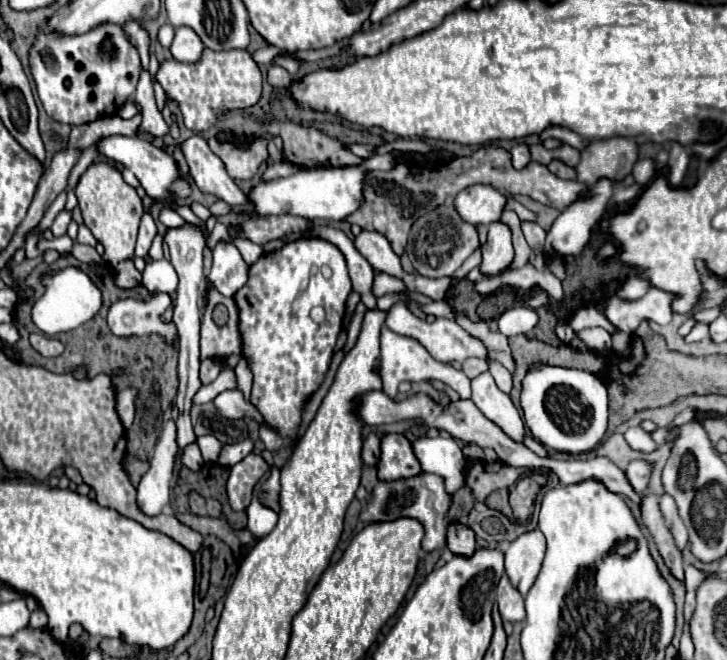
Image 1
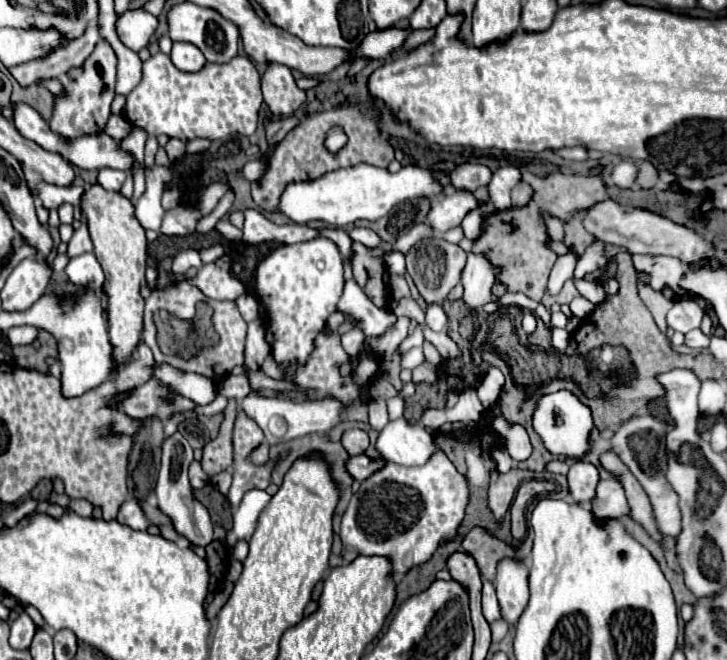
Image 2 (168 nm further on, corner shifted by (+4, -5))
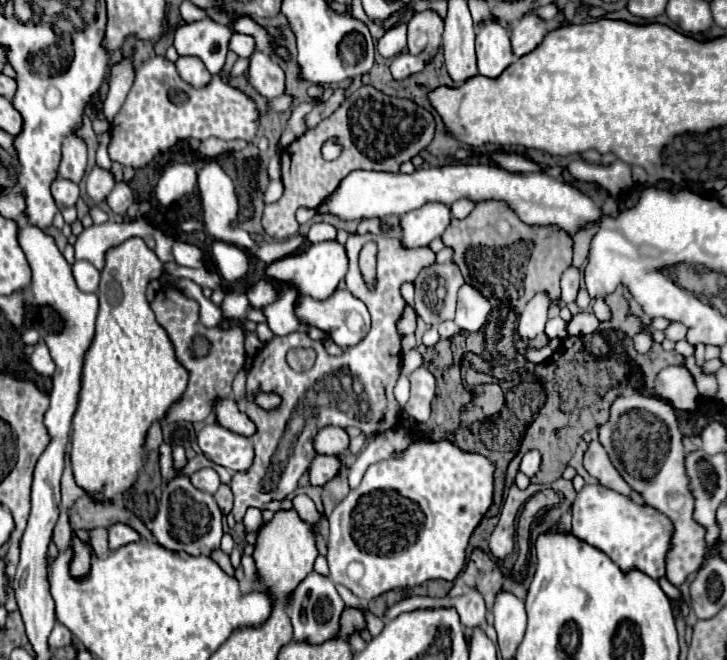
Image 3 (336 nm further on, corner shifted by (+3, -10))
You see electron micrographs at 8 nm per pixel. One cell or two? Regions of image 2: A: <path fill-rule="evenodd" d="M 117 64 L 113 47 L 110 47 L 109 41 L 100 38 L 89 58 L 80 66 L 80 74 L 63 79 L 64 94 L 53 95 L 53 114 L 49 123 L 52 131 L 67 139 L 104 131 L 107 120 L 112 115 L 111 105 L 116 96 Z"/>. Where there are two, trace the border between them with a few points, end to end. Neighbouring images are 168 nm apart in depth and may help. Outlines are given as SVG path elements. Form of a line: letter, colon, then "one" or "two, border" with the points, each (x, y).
A: one

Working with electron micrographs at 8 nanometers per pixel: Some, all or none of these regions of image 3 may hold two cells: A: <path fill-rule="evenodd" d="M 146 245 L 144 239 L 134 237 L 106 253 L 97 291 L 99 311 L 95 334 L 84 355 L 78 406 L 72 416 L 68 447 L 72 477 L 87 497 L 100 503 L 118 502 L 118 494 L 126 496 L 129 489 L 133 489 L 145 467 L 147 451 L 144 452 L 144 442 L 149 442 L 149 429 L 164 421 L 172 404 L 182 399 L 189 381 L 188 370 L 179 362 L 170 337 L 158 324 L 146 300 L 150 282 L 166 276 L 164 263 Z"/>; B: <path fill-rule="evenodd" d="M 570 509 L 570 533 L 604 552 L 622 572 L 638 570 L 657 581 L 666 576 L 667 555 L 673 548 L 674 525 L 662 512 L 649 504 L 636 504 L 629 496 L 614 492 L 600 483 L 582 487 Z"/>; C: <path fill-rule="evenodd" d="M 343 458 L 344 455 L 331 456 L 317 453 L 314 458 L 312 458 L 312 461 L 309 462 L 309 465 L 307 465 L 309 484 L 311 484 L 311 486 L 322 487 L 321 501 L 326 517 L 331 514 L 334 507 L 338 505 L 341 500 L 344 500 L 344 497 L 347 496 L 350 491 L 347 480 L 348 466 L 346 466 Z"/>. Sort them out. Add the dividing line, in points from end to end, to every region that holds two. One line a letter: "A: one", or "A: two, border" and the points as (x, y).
A: one
B: one
C: two, border (337, 456), (340, 465), (337, 473), (320, 486)

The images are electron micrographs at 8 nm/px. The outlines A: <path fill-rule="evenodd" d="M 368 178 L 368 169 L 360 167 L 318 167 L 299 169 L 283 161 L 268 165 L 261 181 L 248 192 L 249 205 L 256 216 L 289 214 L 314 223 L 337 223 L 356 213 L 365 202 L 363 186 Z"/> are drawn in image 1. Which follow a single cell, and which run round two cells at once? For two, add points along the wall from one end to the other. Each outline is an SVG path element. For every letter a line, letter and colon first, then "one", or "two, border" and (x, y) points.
A: two, border (299, 170), (286, 176), (261, 181)

